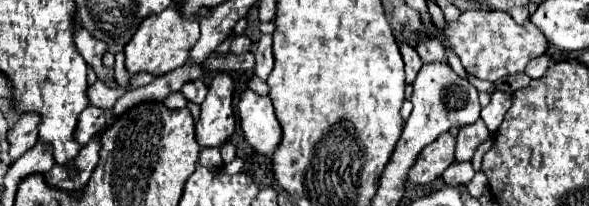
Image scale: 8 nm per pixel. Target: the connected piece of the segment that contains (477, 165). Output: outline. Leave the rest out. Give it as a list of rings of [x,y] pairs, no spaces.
[[[490,136],[488,140],[482,145],[480,145],[477,151],[475,152],[471,163],[476,172],[481,170],[483,156],[491,148],[491,146],[493,145],[493,142],[494,142],[494,138]]]

